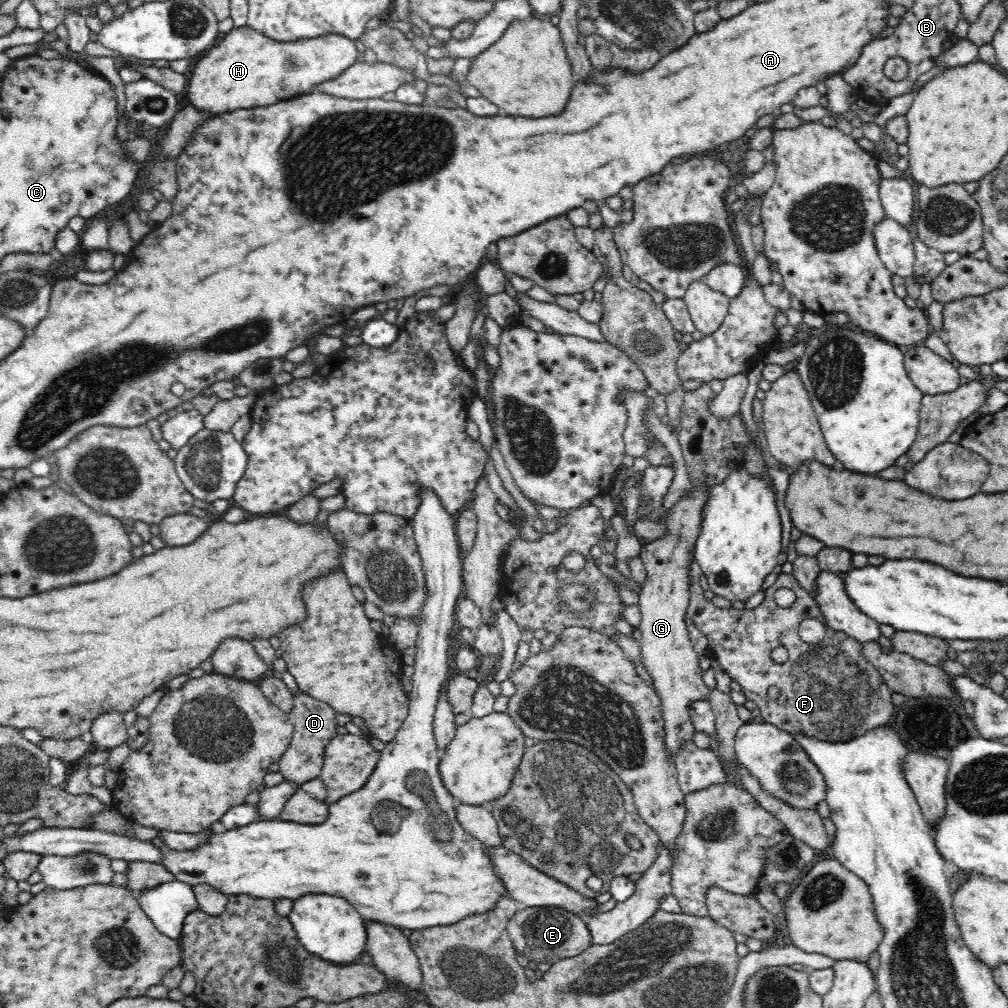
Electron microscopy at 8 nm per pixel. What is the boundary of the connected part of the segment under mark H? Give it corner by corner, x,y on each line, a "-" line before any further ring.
246,24
243,27
234,27
230,32
220,35
208,54
197,62
191,75
188,76
190,82
188,82
186,98
194,108
211,114
212,117
238,109
264,107
288,100
290,97
310,94
318,84
340,76
358,58
355,40
342,34
326,34
316,38
306,38
306,40
302,38
296,42
284,42
272,40

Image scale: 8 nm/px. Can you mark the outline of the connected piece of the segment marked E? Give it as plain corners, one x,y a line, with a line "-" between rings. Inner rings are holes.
559,906
527,907
516,911
508,921
507,932
515,951
534,962
552,963
554,960
579,955
591,945
592,941
592,934
588,930
587,923

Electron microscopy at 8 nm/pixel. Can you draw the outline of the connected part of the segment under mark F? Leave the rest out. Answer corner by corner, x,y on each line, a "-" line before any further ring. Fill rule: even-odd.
696,560
690,562
688,575
690,575
690,602
688,602
687,620
707,638
711,656
718,661
730,679
742,687
746,699
756,704
764,723
772,724
790,735
804,733
812,738
840,742
852,740
874,728
886,725
892,718
892,714
894,714
893,692
880,680
876,669
866,661
866,658
862,657
862,642
858,642
845,632
832,630
830,627
826,627
826,636
818,644
808,644
800,639
798,626
802,620
816,618
822,623
825,620
814,597
800,586
793,574
788,575
782,572
778,576
772,577
764,587
765,600
761,605
754,609
738,610
730,607
718,608
711,601
706,600
703,595
704,591
698,584
702,574
-
778,588
790,588
795,592
796,600
790,607
782,608
776,605
774,592
-
778,646
784,646
788,650
788,660
784,664
778,664
772,660
772,650
-
771,686
780,690
780,696
776,700
768,697
768,689

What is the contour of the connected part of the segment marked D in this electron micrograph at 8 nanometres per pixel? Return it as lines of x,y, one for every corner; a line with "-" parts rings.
298,690
293,695
292,710
288,712
289,721
293,724
293,738
288,750
278,760
279,771
291,782
303,786
304,782
320,776
327,744
337,736
336,711
320,700
308,697

